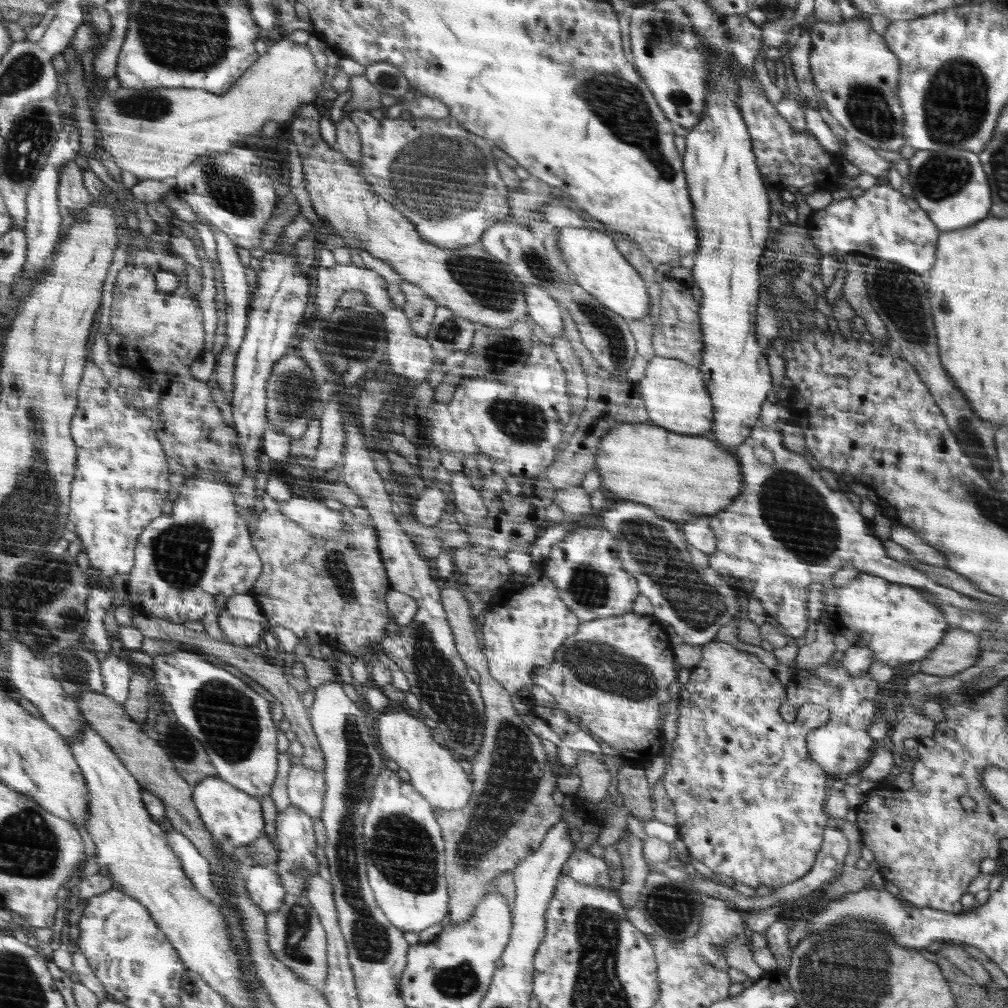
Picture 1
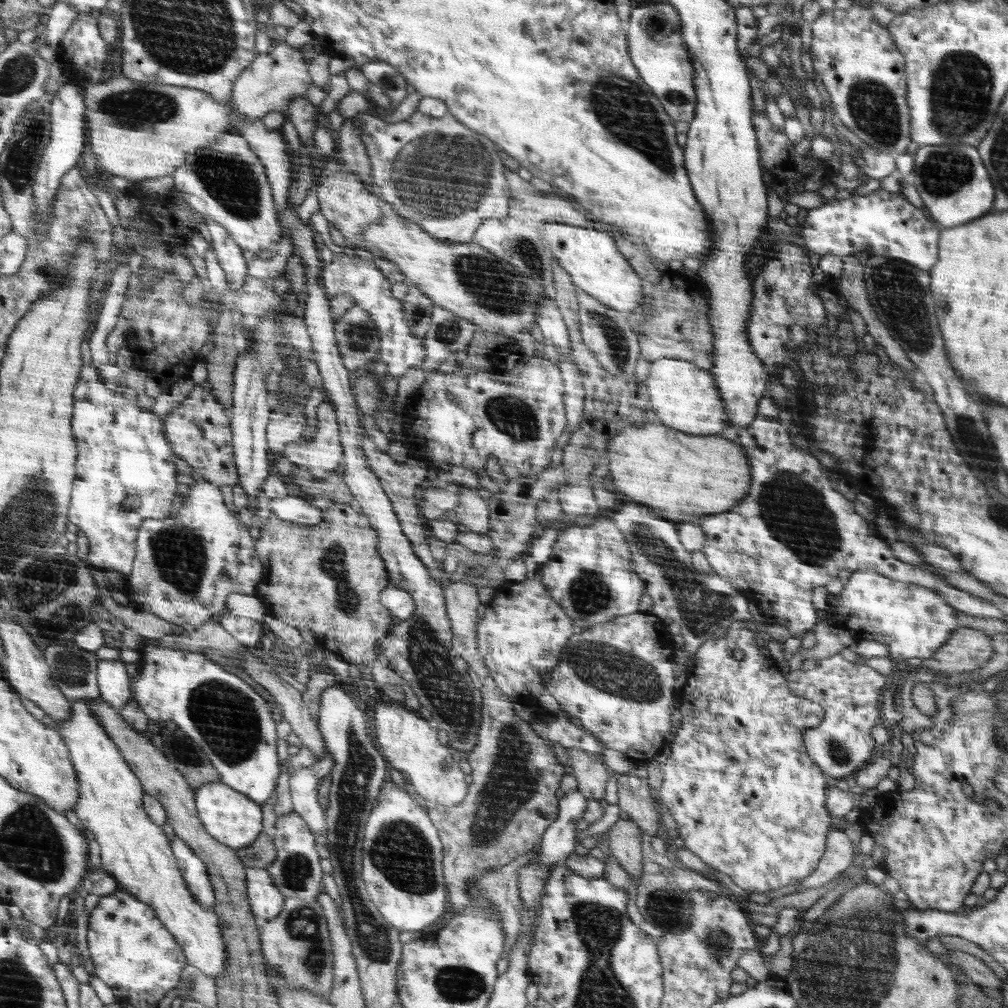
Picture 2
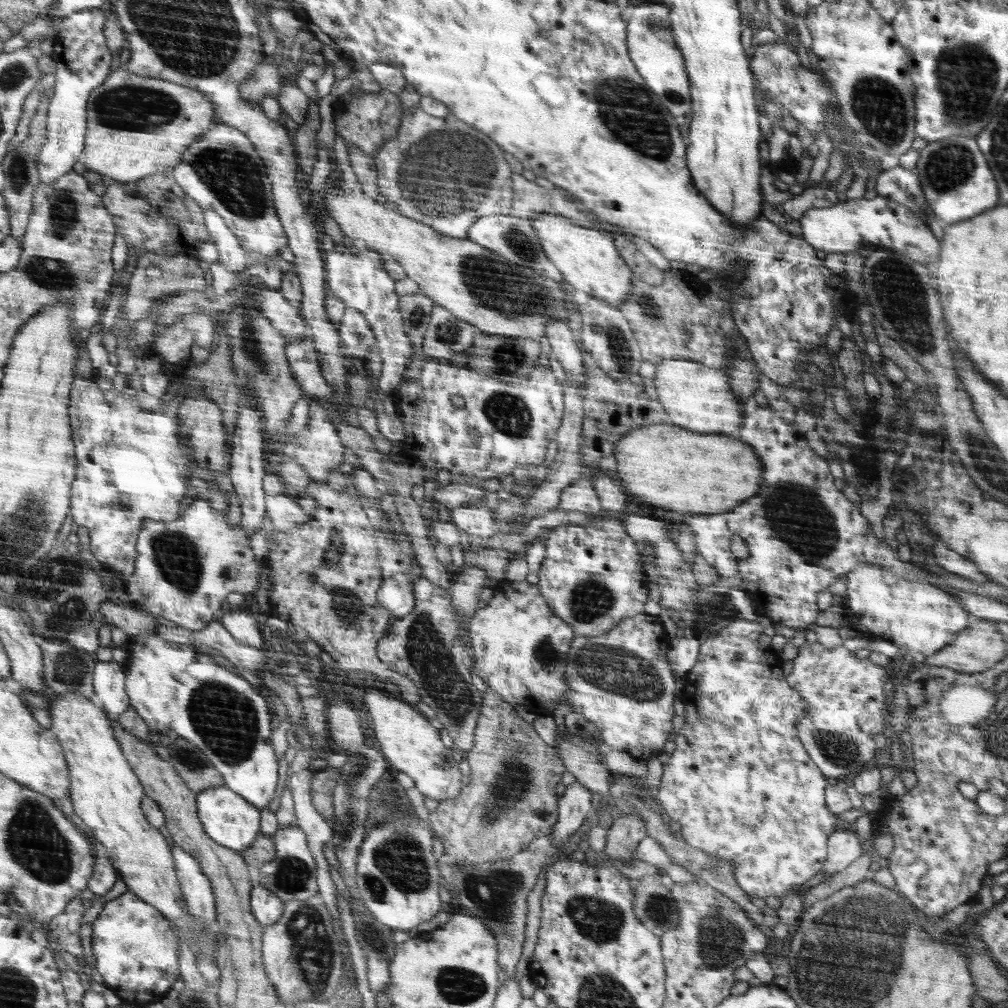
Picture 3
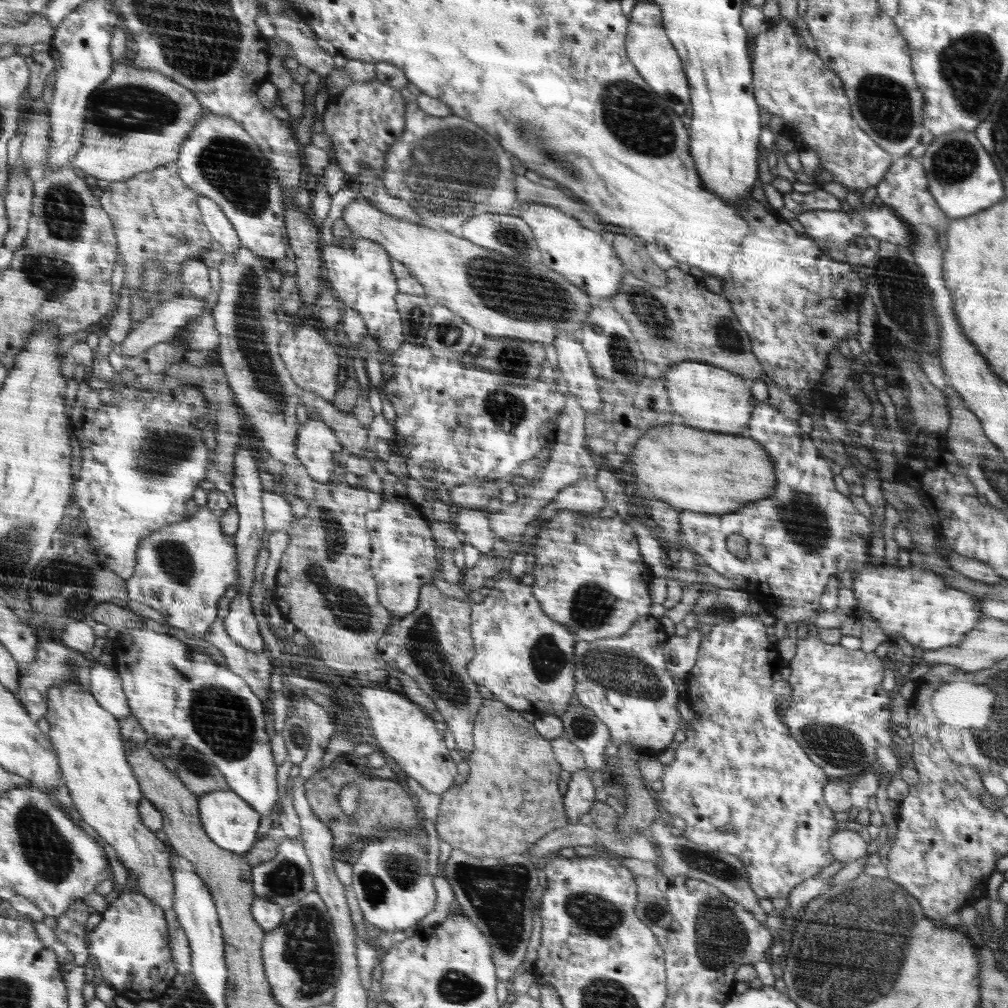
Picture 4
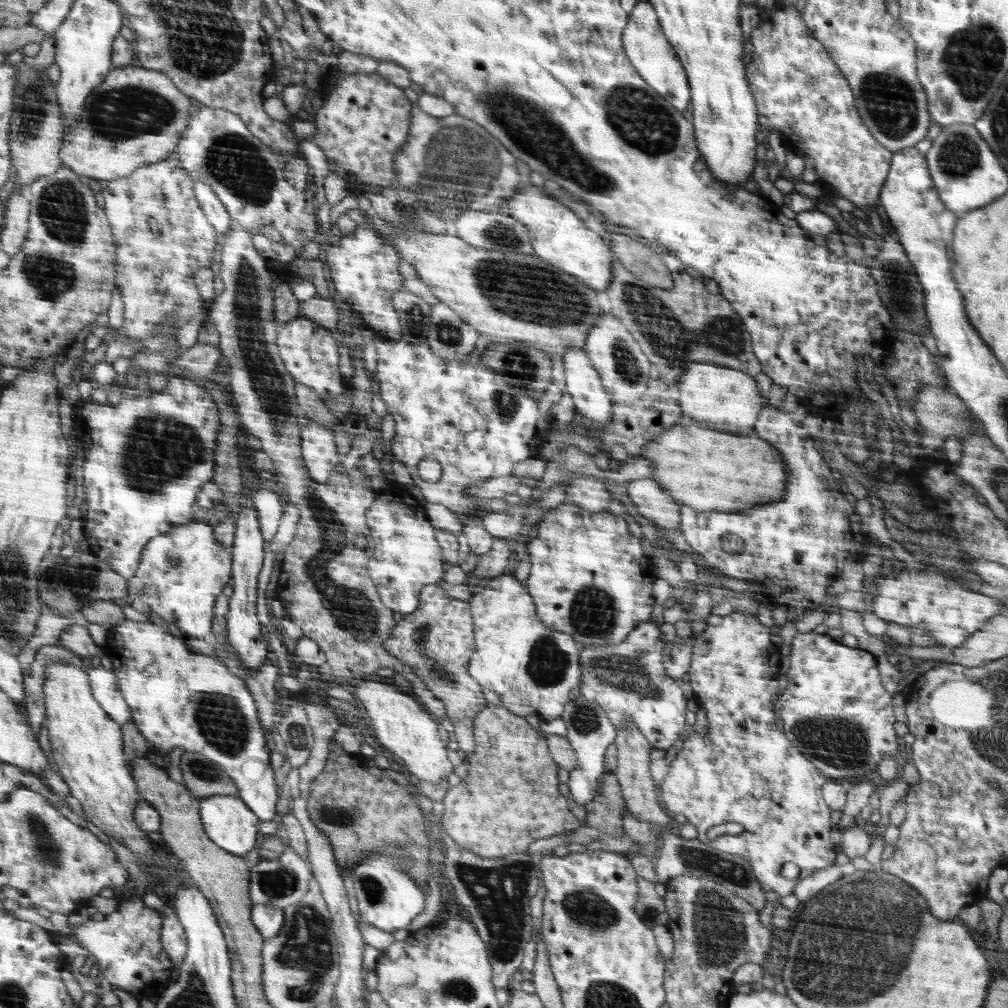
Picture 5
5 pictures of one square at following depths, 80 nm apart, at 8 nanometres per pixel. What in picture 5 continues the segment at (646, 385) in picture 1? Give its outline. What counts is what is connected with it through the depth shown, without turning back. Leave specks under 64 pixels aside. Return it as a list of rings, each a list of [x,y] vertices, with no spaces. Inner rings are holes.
[[[694,363],[673,388],[678,406],[690,423],[724,432],[752,434],[752,426],[759,420],[758,414],[768,406],[768,399],[762,395],[755,377],[714,363]]]

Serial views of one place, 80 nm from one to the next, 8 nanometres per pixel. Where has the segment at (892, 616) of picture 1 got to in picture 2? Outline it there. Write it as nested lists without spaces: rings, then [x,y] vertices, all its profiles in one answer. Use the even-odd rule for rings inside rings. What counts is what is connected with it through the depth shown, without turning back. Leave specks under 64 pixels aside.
[[[873,568],[852,572],[844,590],[838,596],[830,596],[829,606],[836,611],[837,617],[832,618],[834,626],[848,630],[856,641],[876,640],[884,644],[892,662],[910,658],[930,659],[934,648],[939,650],[951,638],[951,632],[961,627],[956,621],[955,611],[958,610],[944,601],[942,595],[922,586],[890,580]]]

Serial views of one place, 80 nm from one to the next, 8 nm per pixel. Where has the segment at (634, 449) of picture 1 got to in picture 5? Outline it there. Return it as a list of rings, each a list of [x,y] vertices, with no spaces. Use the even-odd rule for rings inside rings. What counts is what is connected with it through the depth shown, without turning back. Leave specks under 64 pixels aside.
[[[702,424],[674,425],[649,440],[640,457],[651,462],[651,478],[680,504],[696,510],[746,510],[756,504],[776,502],[787,492],[786,468],[778,450],[758,436],[736,436]]]

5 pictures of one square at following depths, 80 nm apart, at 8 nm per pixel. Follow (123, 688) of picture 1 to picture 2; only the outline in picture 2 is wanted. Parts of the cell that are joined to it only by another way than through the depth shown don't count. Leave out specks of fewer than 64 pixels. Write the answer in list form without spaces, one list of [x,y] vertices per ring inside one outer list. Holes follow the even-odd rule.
[[[117,659],[100,661],[97,665],[97,683],[100,698],[111,707],[121,710],[131,699],[125,664]]]

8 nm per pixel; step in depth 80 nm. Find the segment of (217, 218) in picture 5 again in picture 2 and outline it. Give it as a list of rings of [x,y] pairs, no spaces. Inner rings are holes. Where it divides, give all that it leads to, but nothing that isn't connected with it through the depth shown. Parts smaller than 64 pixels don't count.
[[[211,218],[206,220],[206,224],[212,238],[212,248],[228,281],[226,290],[240,290],[247,276],[247,262],[243,250],[220,224]]]

